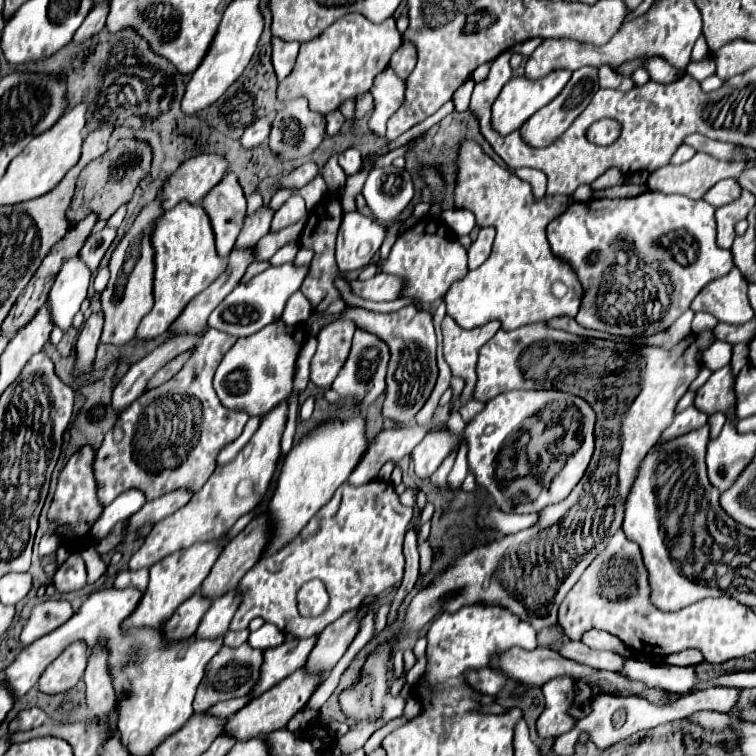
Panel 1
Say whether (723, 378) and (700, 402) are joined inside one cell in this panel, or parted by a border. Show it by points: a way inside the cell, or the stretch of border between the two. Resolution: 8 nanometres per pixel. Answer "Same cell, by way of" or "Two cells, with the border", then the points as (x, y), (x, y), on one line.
Same cell, by way of (715, 392)

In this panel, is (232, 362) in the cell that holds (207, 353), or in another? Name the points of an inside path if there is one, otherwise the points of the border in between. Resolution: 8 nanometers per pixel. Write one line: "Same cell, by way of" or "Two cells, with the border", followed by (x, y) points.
Two cells, with the border (238, 339), (235, 345), (222, 357), (221, 363), (214, 373), (213, 386), (220, 400)

